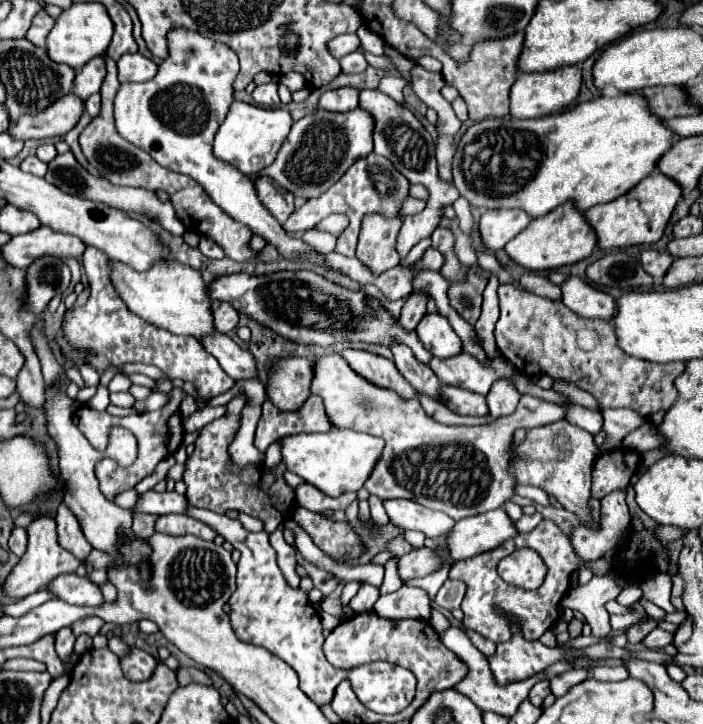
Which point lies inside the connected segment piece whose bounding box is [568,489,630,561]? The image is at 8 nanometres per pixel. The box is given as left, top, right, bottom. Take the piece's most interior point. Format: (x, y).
(589, 545)

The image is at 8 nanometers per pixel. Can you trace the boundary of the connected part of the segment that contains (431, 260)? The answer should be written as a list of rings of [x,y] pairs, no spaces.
[[[430,247],[424,253],[422,261],[418,263],[418,267],[422,267],[422,269],[434,269],[434,271],[440,271],[442,265],[444,265],[444,255],[438,253],[438,249],[434,249],[434,247]]]

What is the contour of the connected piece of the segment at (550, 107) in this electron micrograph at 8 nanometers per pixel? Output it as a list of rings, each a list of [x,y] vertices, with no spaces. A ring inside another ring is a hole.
[[[578,65],[558,67],[554,71],[544,71],[544,73],[520,73],[510,89],[510,115],[518,119],[534,119],[562,111],[568,105],[572,105],[574,99],[578,97],[580,83],[582,83],[582,73]]]

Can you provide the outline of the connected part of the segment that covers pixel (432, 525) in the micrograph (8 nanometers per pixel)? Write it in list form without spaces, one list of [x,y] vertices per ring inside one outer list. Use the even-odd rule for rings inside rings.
[[[388,499],[388,501],[384,501],[384,509],[386,509],[392,525],[396,525],[400,529],[422,531],[428,539],[440,537],[454,527],[454,521],[448,515],[420,507],[418,503],[412,503],[412,501]]]

